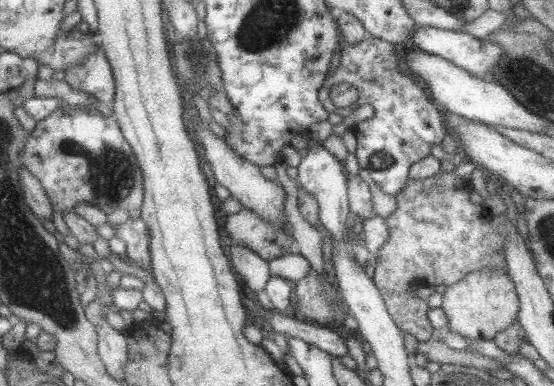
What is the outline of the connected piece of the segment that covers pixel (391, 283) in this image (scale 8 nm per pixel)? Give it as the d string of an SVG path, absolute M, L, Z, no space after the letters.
M461 162L448 172L437 170L432 176L407 180L405 185L394 195L395 210L385 218L389 236L385 245L381 245L370 275L379 291L384 305L401 333L409 333L420 342L433 338L433 328L427 320L427 303L420 298L410 296L409 286L451 286L460 281L467 273L487 269L503 270L506 268L503 243L496 231L487 224L487 219L480 219L483 207L469 199L471 186L468 178L473 169L479 168L475 162Z

